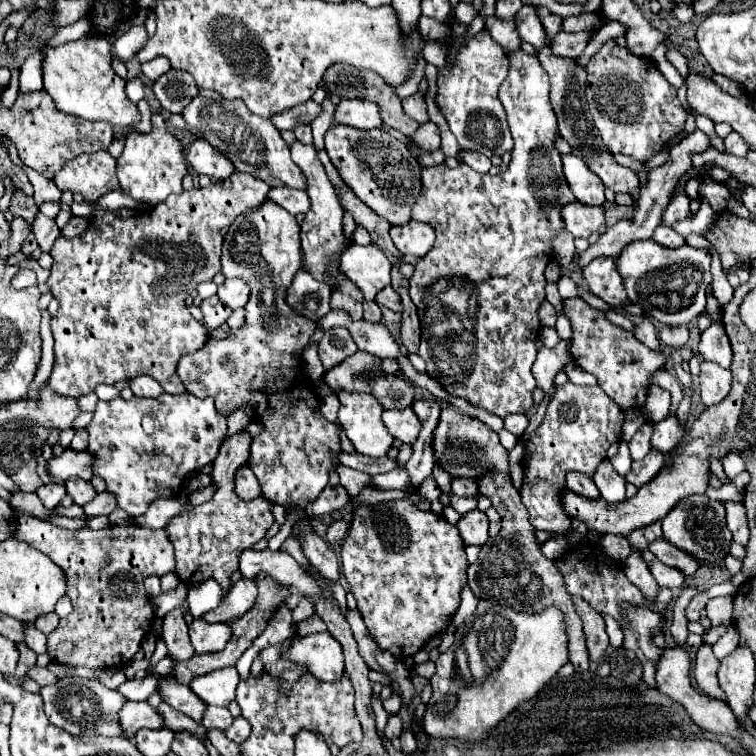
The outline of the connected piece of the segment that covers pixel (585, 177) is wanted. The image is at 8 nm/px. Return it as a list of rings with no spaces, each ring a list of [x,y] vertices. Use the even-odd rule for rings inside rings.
[[[563,155],[563,175],[579,203],[605,205],[605,185],[583,161],[579,161],[579,157]]]

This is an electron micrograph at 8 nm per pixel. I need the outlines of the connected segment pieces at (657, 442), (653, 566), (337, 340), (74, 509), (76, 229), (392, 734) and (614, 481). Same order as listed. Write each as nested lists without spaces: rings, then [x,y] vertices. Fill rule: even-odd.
[[[669,415],[667,419],[655,423],[653,437],[651,437],[651,449],[659,453],[669,453],[685,435],[685,427],[679,425],[675,415]]]
[[[641,551],[641,557],[643,561],[647,563],[651,575],[655,577],[655,581],[661,585],[661,587],[667,587],[667,589],[679,589],[683,583],[685,583],[685,575],[673,567],[667,567],[667,565],[659,565],[659,561],[649,553],[649,551]]]
[[[343,327],[325,331],[323,339],[319,341],[319,357],[325,365],[325,369],[333,369],[335,365],[345,361],[355,351],[357,351],[357,345],[351,339],[351,333]]]
[[[73,504],[68,508],[58,505],[55,509],[55,514],[69,518],[80,518],[85,515],[83,507],[77,504]]]
[[[71,217],[69,223],[63,227],[61,233],[63,233],[67,239],[71,239],[71,237],[81,235],[81,233],[85,231],[85,227],[87,227],[87,219],[83,219],[83,217]]]
[[[391,715],[389,721],[387,721],[387,727],[383,729],[383,737],[389,739],[389,741],[395,739],[395,737],[399,737],[401,735],[401,727],[403,727],[401,717],[399,715]]]
[[[603,459],[599,469],[593,473],[595,487],[599,489],[601,497],[609,503],[619,503],[625,499],[625,477],[621,477],[609,459]]]

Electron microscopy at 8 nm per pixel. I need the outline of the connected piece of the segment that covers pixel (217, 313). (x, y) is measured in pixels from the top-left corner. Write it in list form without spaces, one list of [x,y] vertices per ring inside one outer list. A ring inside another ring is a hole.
[[[209,297],[201,303],[201,311],[203,311],[203,325],[207,331],[217,329],[219,325],[223,325],[227,321],[227,317],[231,315],[231,309],[225,307],[219,297]]]

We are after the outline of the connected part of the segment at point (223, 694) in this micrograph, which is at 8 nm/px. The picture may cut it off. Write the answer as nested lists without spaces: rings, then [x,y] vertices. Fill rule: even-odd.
[[[225,667],[211,671],[203,677],[195,677],[189,683],[189,689],[205,701],[205,705],[227,707],[235,699],[235,689],[239,685],[239,673],[235,667]]]

